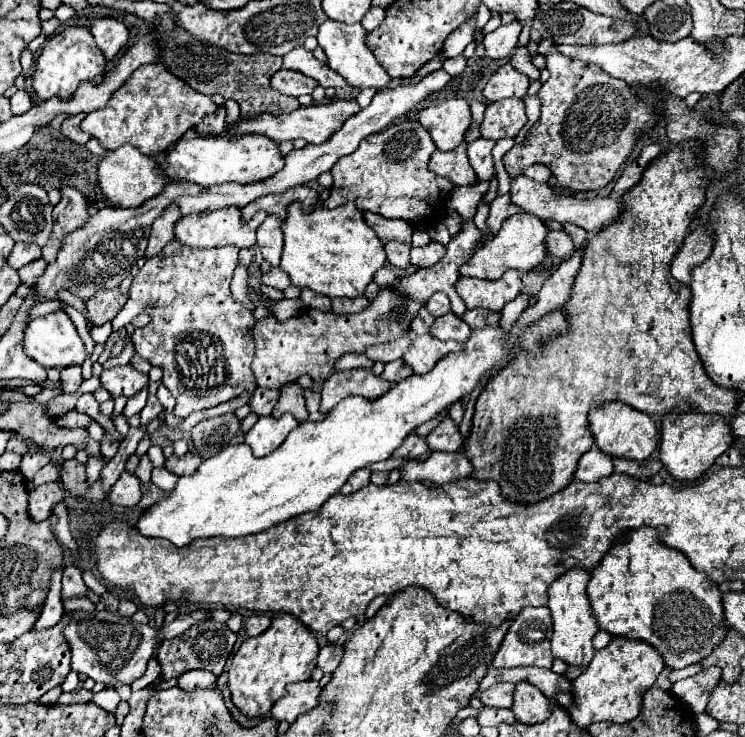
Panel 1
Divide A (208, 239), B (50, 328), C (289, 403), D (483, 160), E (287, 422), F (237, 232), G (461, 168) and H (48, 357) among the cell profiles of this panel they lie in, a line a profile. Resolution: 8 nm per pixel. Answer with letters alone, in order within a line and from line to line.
A F
B H
C
D
E
G

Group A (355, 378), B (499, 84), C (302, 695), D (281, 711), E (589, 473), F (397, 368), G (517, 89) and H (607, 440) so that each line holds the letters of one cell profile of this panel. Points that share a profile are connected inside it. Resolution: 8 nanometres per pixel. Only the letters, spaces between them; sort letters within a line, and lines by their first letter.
A
B G
C D
E
F
H

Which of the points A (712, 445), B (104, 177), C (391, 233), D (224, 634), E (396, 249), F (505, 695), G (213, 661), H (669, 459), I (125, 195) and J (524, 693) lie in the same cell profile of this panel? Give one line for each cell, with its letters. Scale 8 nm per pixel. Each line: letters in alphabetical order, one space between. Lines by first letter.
A H
B I
C
D G
E
F
J

